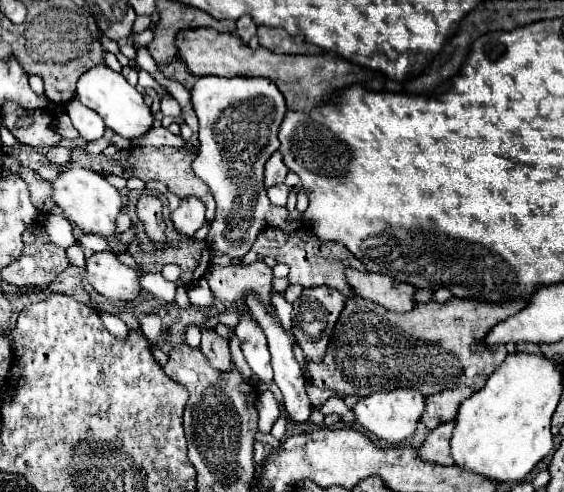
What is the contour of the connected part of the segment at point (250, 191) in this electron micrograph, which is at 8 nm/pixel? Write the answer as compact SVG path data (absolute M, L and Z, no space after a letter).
M202 76L192 88L192 104L200 120L200 152L192 168L216 200L216 220L206 242L238 262L266 224L292 236L302 226L302 216L274 206L264 188L264 162L280 146L276 134L286 114L284 94L268 78Z

